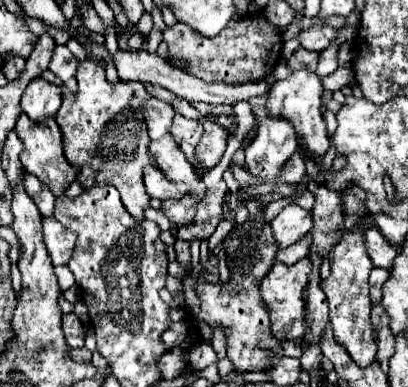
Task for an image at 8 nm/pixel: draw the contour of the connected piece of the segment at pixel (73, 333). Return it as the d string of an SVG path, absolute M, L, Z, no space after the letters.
M65 313L61 327L63 327L65 341L69 347L83 347L85 345L85 329L75 313Z

